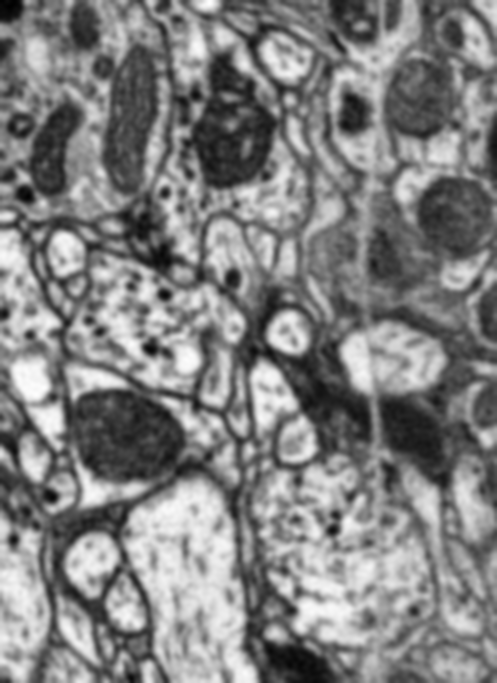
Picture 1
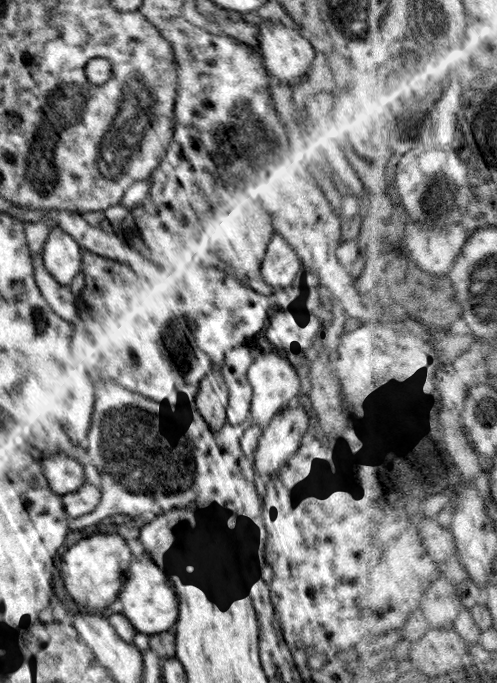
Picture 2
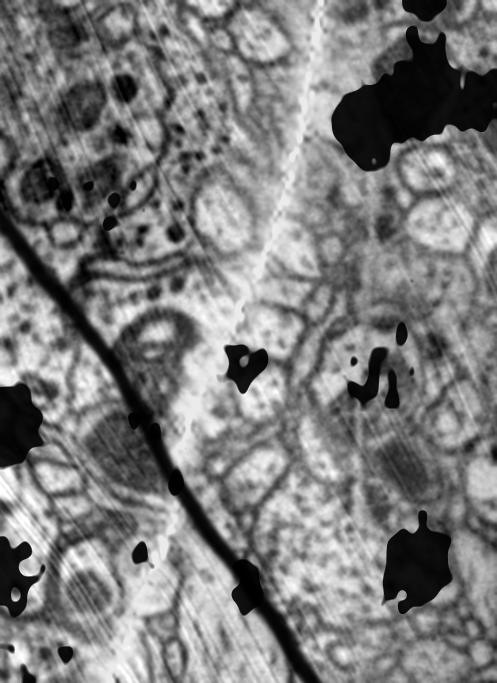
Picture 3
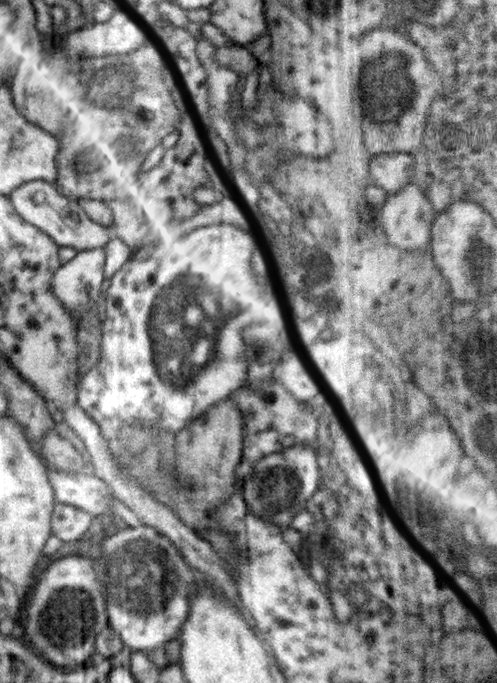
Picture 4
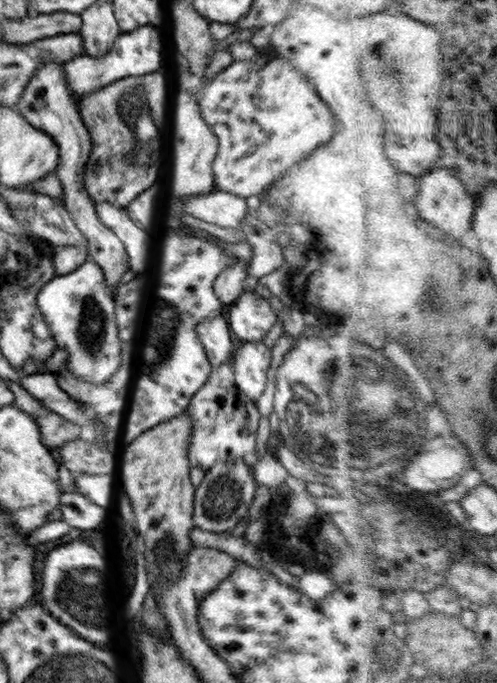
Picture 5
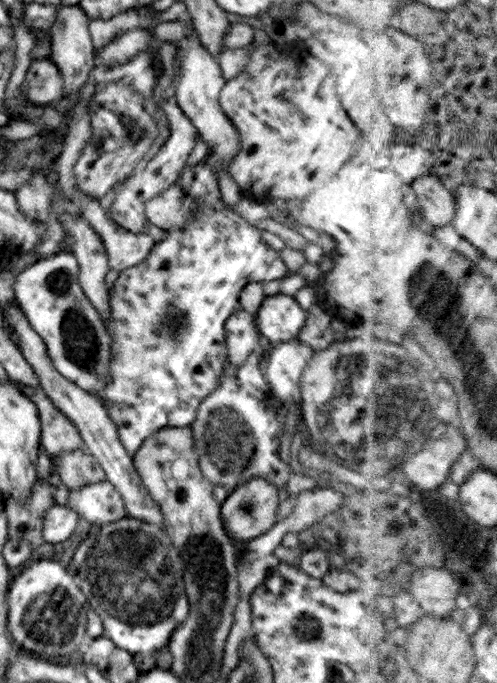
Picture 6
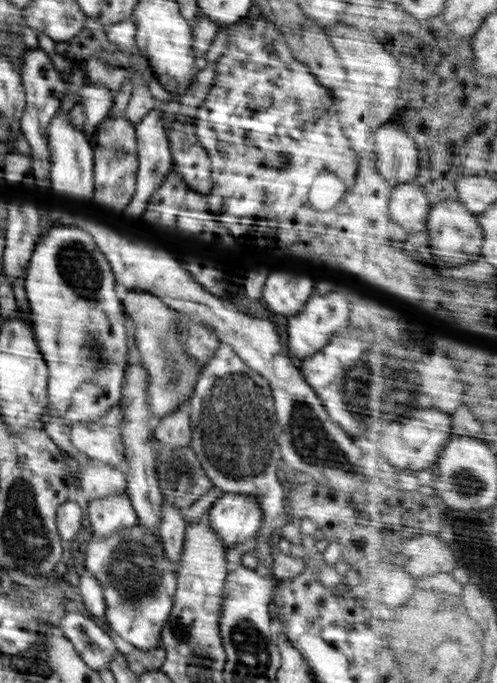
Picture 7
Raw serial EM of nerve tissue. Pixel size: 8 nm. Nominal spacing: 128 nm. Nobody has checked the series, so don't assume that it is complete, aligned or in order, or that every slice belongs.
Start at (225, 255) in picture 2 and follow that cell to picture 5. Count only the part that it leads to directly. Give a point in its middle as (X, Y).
(187, 171)

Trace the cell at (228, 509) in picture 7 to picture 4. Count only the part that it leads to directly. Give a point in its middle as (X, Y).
(283, 482)

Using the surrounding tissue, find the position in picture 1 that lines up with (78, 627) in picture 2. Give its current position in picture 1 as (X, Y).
(68, 637)

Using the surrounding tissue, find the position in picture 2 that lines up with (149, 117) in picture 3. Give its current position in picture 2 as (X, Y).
(149, 107)

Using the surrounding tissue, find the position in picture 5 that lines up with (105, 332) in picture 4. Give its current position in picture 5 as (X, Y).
(109, 340)

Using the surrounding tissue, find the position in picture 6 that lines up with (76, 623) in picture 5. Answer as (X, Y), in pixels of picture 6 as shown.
(41, 643)

